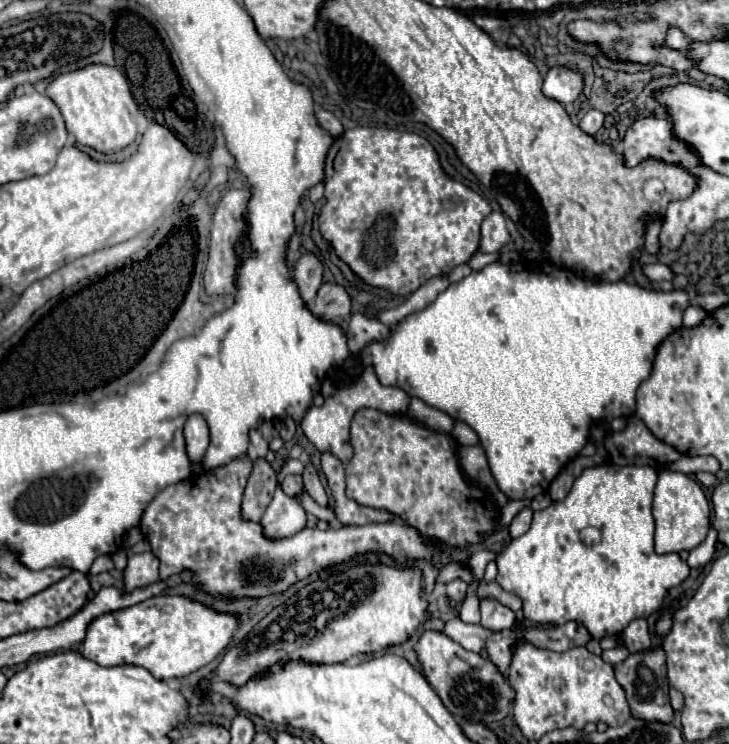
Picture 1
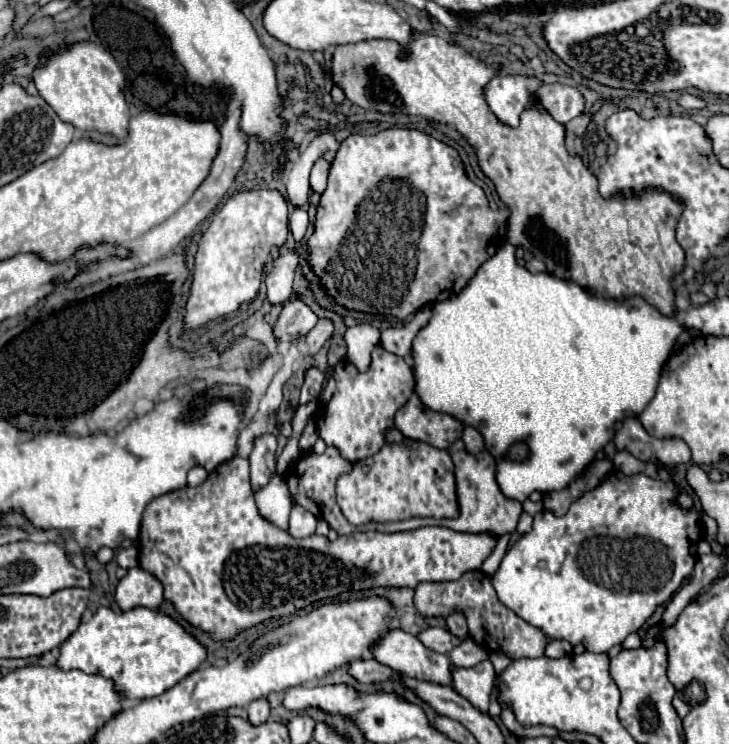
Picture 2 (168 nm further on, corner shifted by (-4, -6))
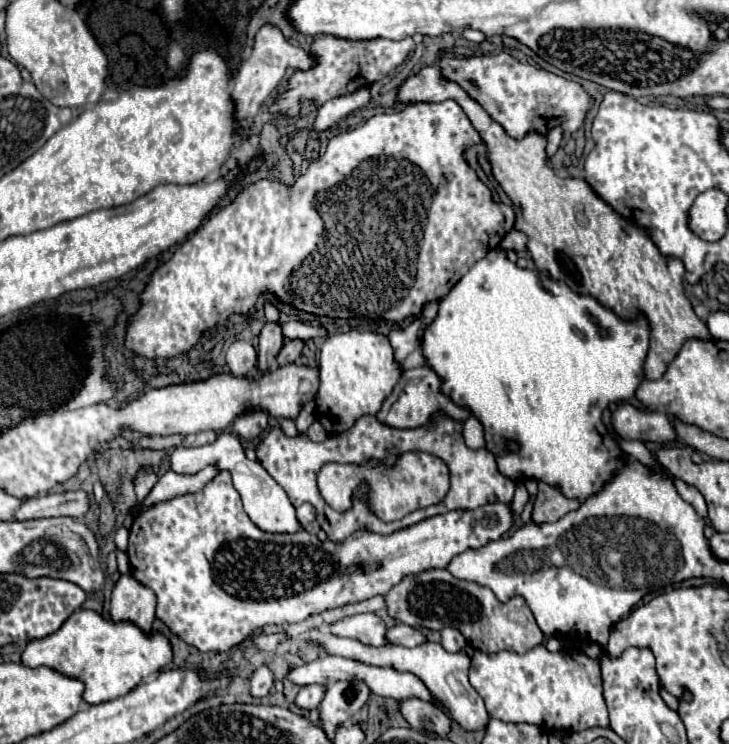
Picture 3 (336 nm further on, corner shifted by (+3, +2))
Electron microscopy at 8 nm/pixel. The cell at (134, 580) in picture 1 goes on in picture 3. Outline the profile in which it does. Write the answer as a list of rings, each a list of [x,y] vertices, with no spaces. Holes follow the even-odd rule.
[[[123,574],[111,596],[109,616],[113,622],[133,622],[145,634],[151,632],[155,620],[155,594],[139,584],[131,574]]]

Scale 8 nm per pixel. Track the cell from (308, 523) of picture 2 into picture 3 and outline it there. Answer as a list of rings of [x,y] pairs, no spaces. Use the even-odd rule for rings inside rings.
[[[301,504],[299,508],[297,508],[297,518],[299,518],[299,522],[301,522],[301,526],[305,526],[305,524],[309,524],[309,522],[313,522],[315,520],[315,510],[313,510],[313,506],[309,506],[309,504]]]

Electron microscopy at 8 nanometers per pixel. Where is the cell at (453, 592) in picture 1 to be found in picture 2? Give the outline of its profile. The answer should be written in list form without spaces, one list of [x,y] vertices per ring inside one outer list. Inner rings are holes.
[[[460,612],[450,614],[450,616],[446,618],[446,624],[448,624],[448,630],[450,630],[452,634],[456,634],[458,638],[464,640],[464,638],[468,636],[468,624],[466,624],[464,614],[460,614]]]

